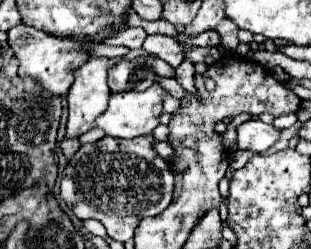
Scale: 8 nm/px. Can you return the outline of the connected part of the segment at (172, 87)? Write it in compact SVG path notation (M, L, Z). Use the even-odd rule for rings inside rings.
M157 78L157 82L161 82L161 86L163 88L167 88L167 92L169 94L173 94L175 98L183 98L185 96L185 90L181 88L181 84L177 84L177 80L175 78L171 78L171 80L167 80L167 78Z

